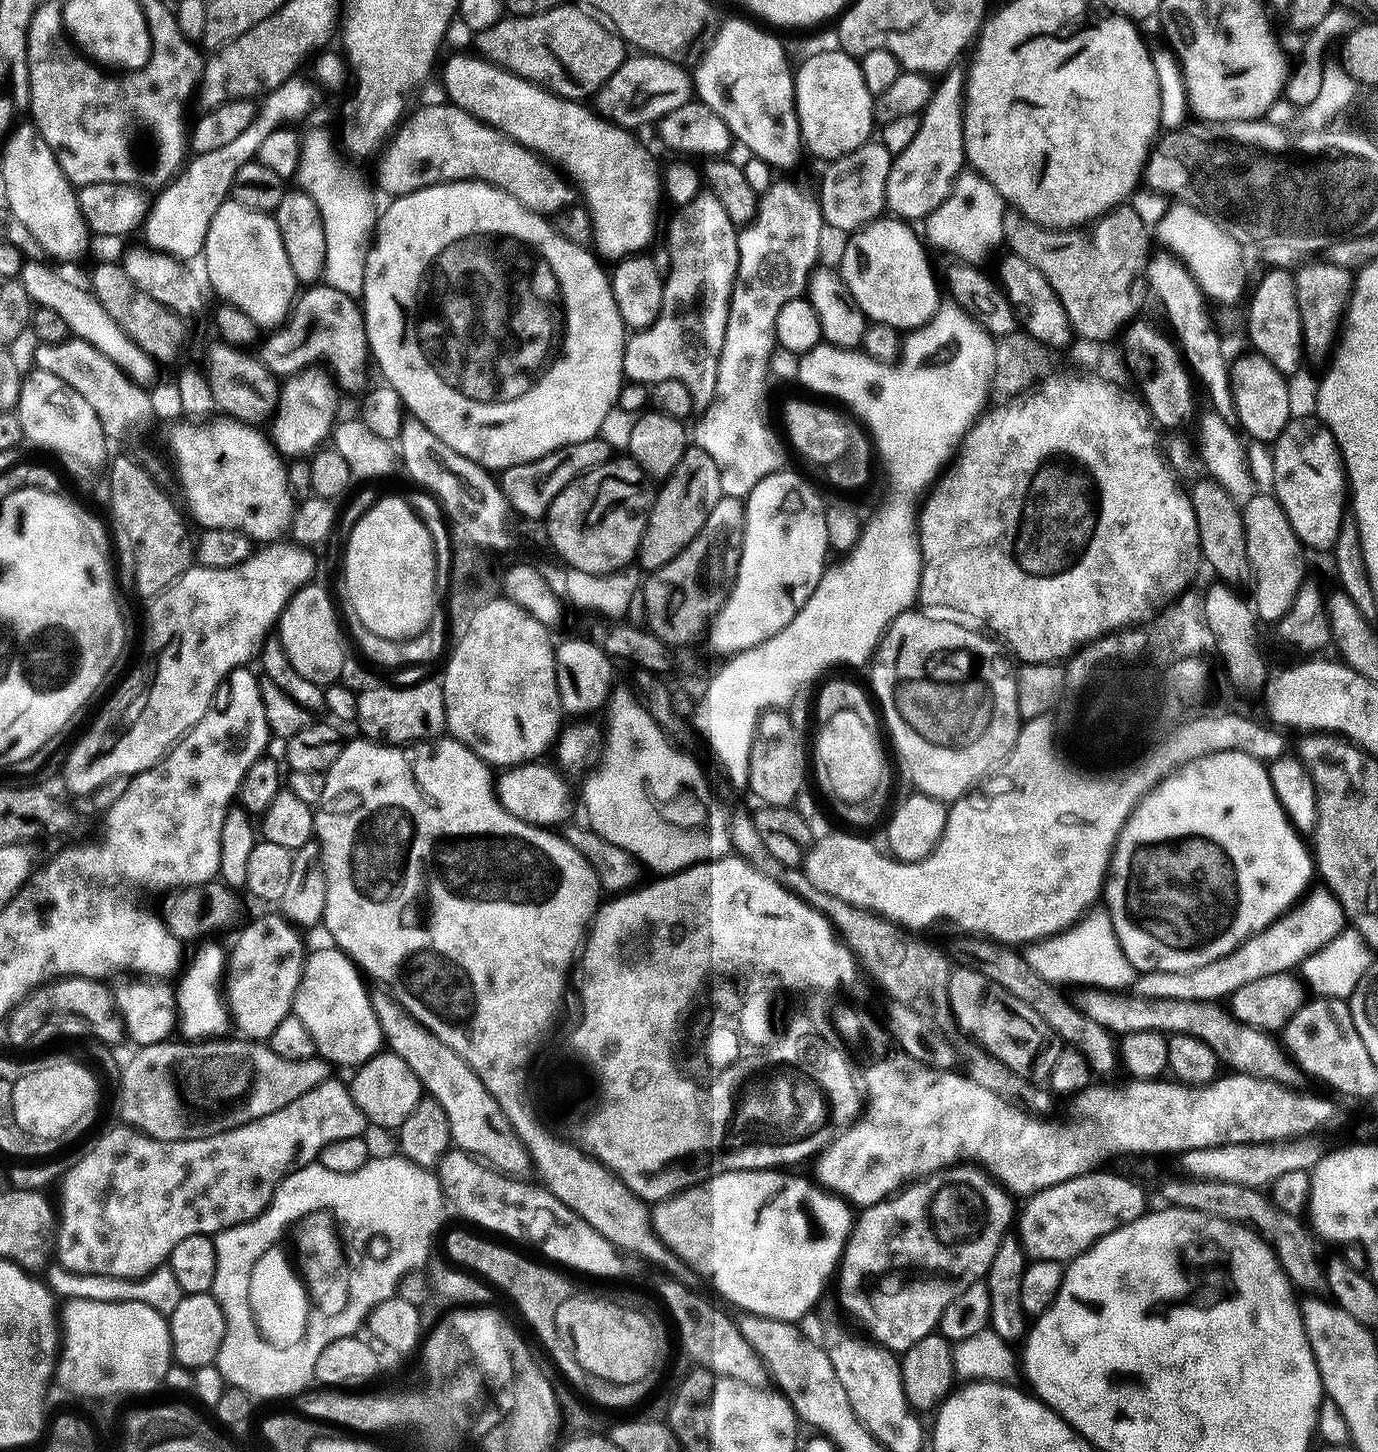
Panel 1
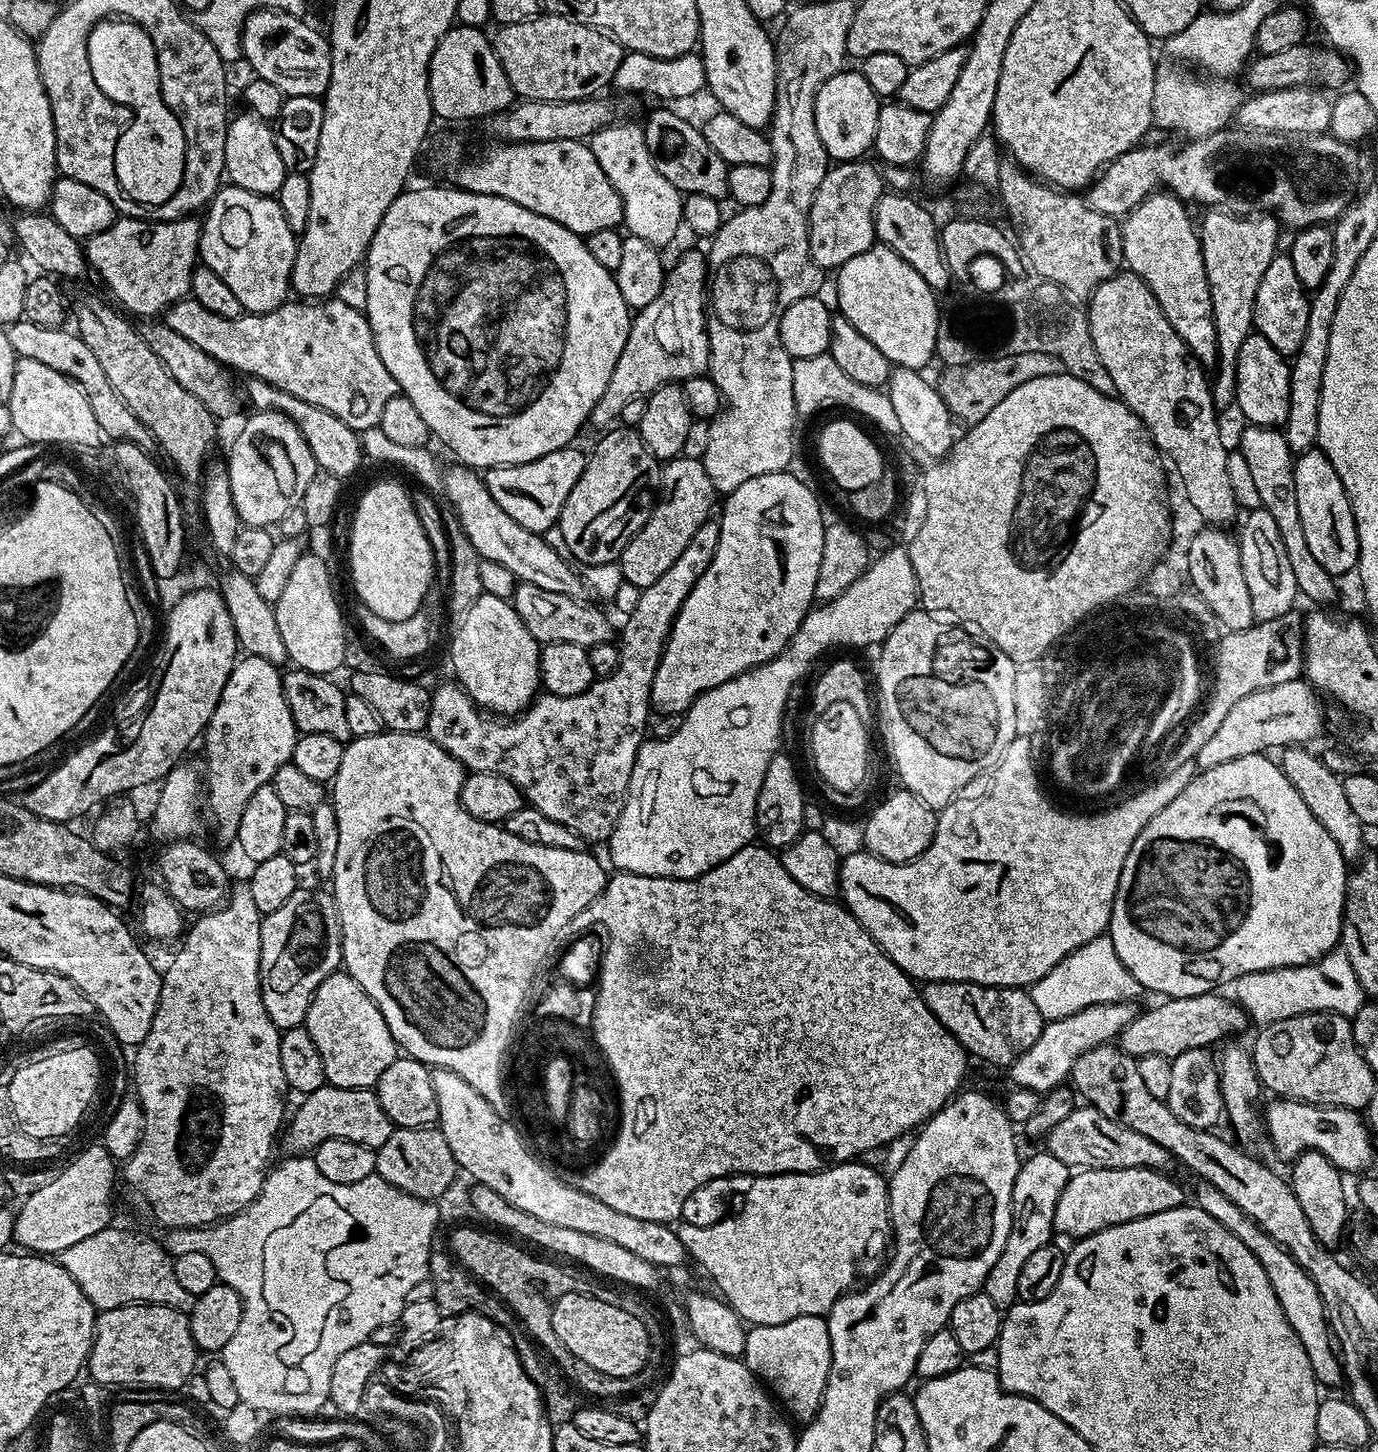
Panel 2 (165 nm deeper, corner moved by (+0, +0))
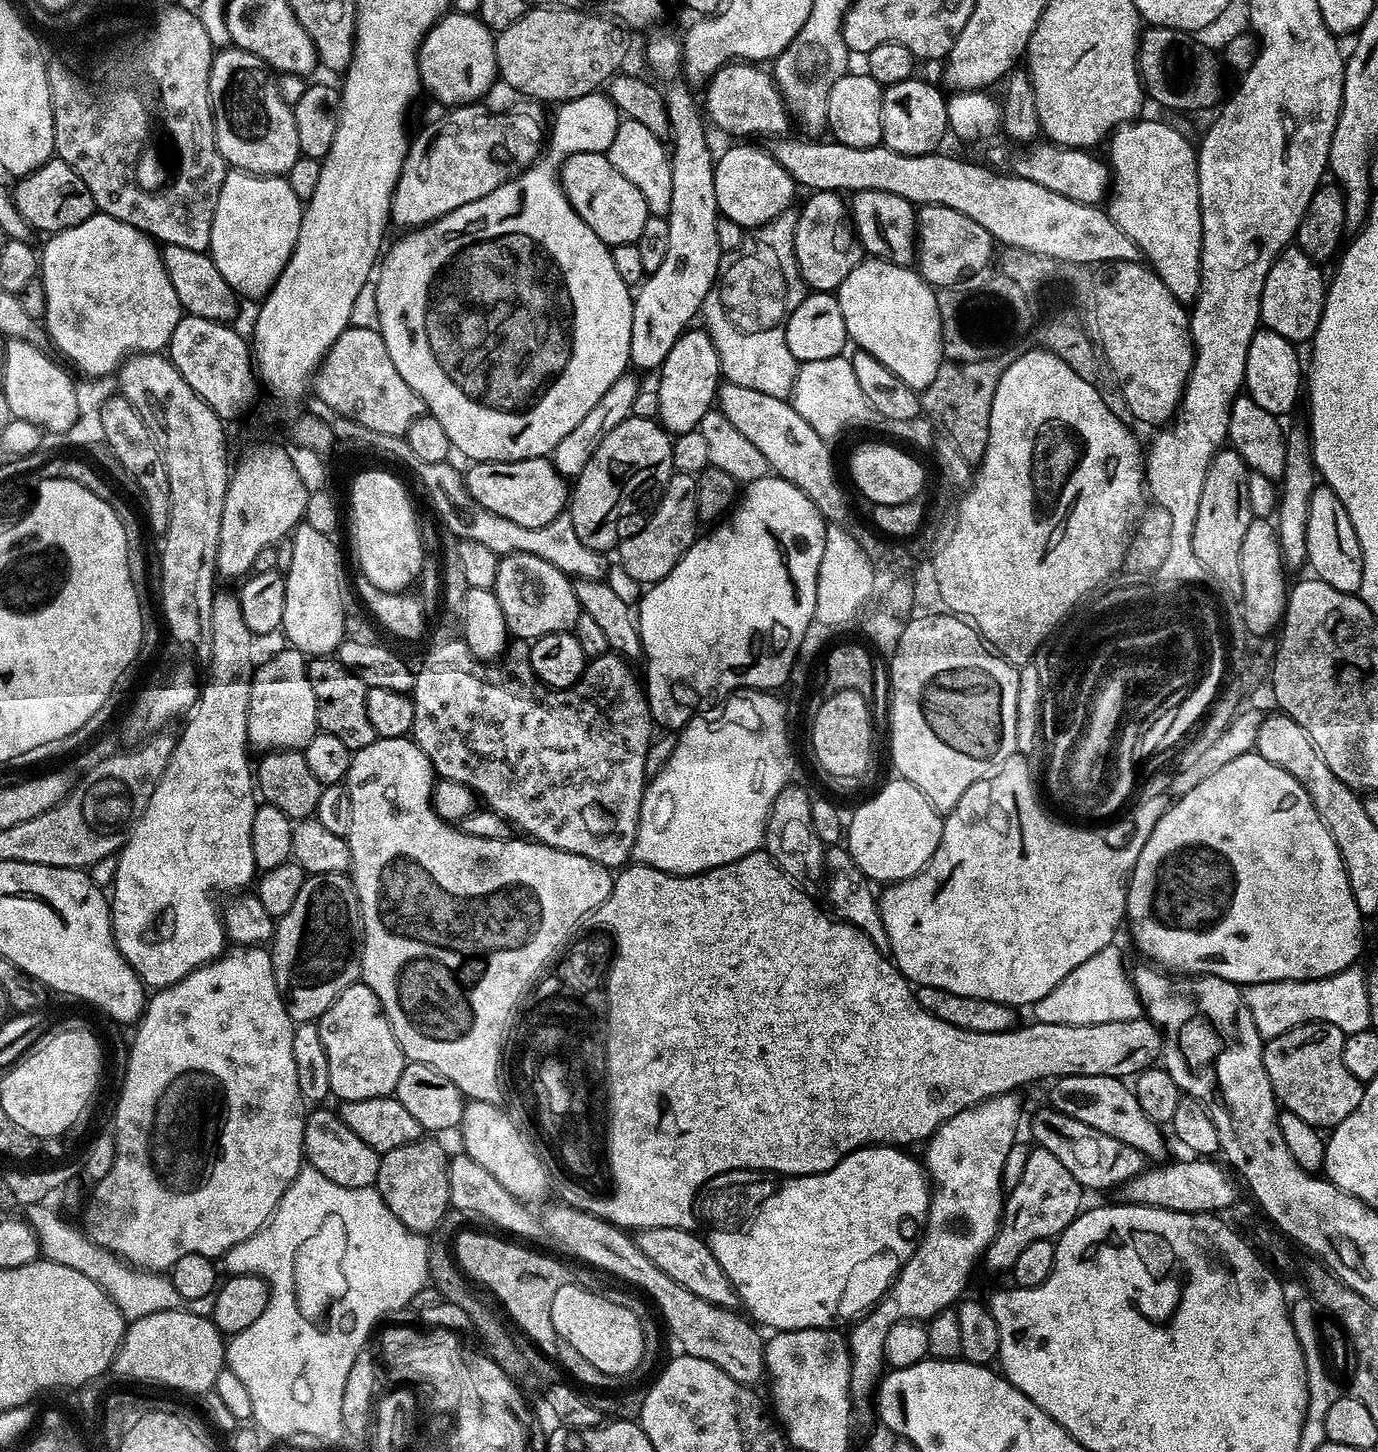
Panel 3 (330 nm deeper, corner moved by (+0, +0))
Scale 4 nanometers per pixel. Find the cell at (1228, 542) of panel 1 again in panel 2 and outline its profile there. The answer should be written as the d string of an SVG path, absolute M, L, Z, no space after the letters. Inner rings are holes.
M1121 270L1099 284L1087 301L1086 313L1098 358L1114 380L1117 397L1145 424L1152 435L1152 441L1170 464L1172 459L1177 474L1184 479L1184 492L1188 495L1189 506L1196 508L1205 525L1228 526L1236 512L1238 513L1228 473L1230 448L1229 445L1224 445L1224 440L1220 437L1220 424L1216 421L1218 409L1212 403L1210 380L1209 377L1204 377L1205 369L1200 361L1188 351L1182 338L1178 338L1174 326L1170 326L1166 314L1162 314L1144 279L1135 276L1131 270Z

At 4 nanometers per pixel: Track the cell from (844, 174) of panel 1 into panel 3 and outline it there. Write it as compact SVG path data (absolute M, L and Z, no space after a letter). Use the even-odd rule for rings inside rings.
M812 192L809 200L805 202L804 209L796 216L796 229L794 230L794 250L796 251L796 261L798 270L802 274L805 285L813 292L835 293L839 289L841 282L858 266L862 259L862 249L860 240L856 237L856 229L851 226L840 228L850 216L850 208L845 197L838 192Z

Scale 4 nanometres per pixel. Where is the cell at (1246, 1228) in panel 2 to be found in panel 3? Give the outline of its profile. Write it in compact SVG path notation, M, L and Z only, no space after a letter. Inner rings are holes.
M1061 1076L1051 1085L1050 1104L1062 1114L1078 1118L1078 1122L1086 1122L1086 1126L1094 1126L1094 1130L1102 1130L1102 1134L1110 1134L1110 1138L1126 1142L1126 1146L1134 1146L1134 1150L1141 1152L1149 1161L1163 1161L1167 1157L1164 1155L1168 1152L1168 1144L1160 1133L1163 1132L1161 1125L1146 1118L1146 1110L1138 1106L1135 1091L1124 1084L1127 1083L1115 1076Z

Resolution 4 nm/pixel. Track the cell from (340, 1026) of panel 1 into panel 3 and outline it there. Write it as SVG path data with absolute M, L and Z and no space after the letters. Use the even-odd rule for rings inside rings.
M357 982L342 990L340 997L320 1015L318 1023L322 1046L326 1046L326 1063L330 1066L330 1093L333 1097L337 1096L337 1101L378 1098L395 1093L406 1063L404 1051L398 1046L390 1022L384 1017L384 1011L380 1009L378 998L370 986Z

